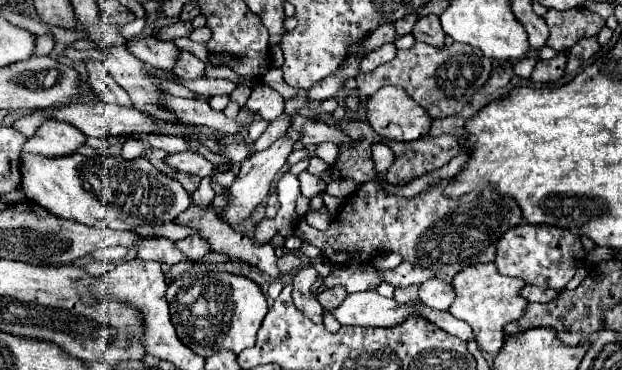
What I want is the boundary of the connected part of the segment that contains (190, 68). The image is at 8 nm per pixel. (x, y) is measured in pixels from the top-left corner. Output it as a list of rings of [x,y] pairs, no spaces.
[[[182,52],[182,58],[178,58],[178,66],[174,66],[174,74],[184,80],[204,78],[206,76],[206,64],[192,56],[190,52]]]

